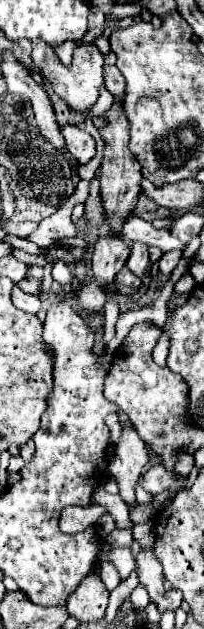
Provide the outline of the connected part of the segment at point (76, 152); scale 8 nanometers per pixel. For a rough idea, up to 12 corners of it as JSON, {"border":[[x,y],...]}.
{"border":[[64,126],[68,152],[80,164],[96,154],[96,140],[78,126]]}

